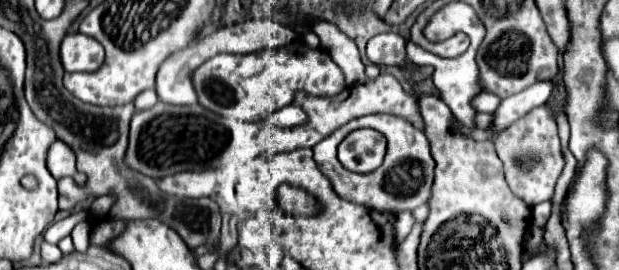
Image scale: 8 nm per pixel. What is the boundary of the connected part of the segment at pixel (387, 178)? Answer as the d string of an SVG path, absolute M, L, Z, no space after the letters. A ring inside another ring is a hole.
M372 114L372 116L362 116L362 118L356 118L348 124L344 124L342 128L338 128L330 136L326 136L326 140L318 142L318 146L314 148L314 160L320 168L320 172L330 180L332 188L336 190L336 194L340 198L362 204L366 208L374 208L380 212L382 210L402 212L402 210L414 210L416 206L424 204L430 198L430 188L434 182L434 160L430 156L428 138L398 116ZM356 128L378 128L378 132L382 132L388 140L386 160L374 172L354 174L354 172L342 168L342 164L336 158L336 146L344 140L344 136L350 130L356 130Z

